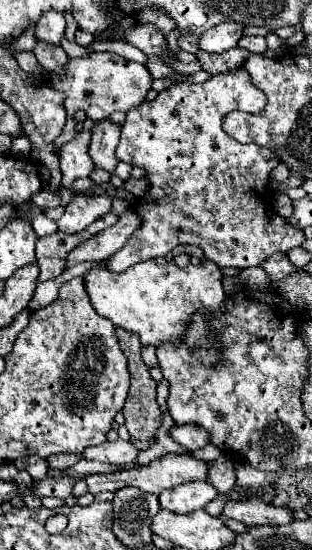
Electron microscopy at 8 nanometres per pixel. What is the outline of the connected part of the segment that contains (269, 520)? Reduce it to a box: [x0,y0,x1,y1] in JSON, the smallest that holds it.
[222,498,294,526]

